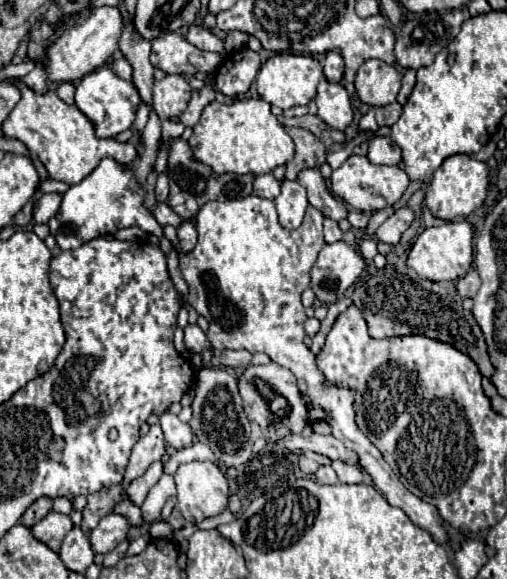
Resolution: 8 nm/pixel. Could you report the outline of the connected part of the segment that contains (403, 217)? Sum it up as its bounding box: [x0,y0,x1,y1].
[375,207,415,245]

